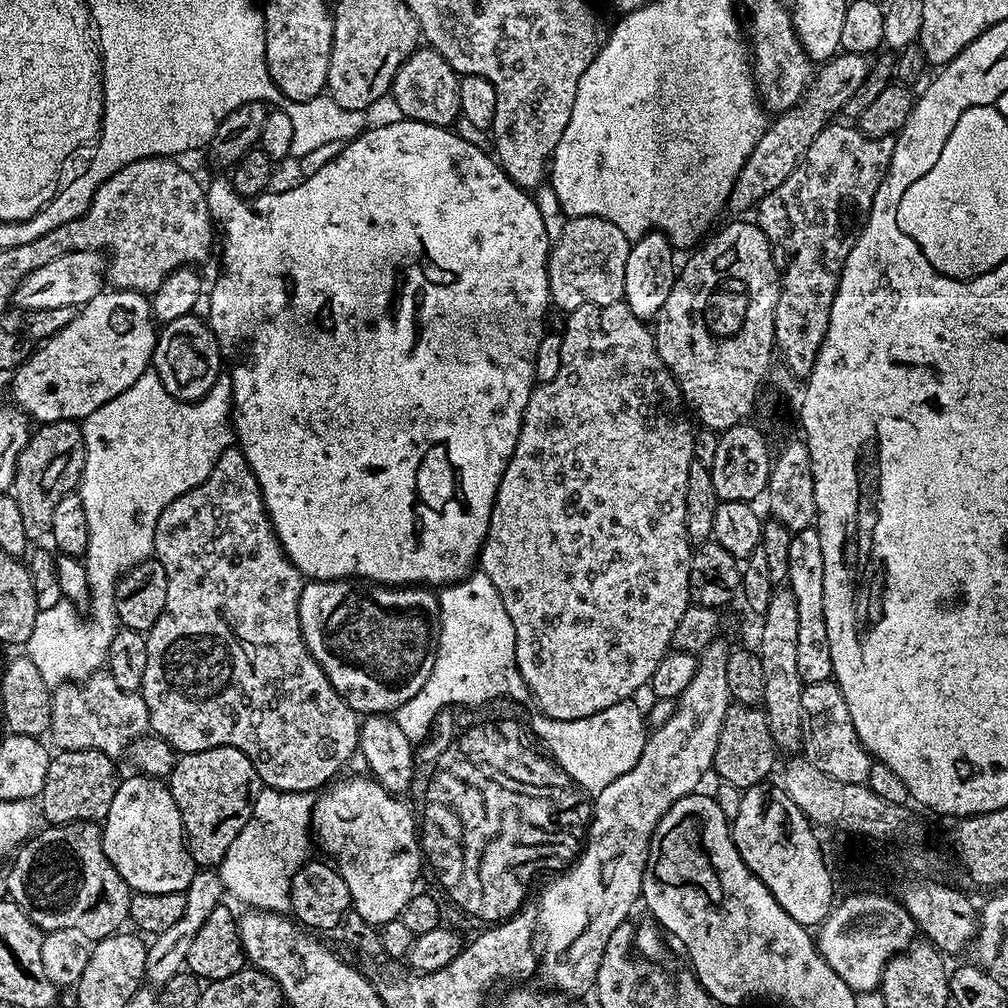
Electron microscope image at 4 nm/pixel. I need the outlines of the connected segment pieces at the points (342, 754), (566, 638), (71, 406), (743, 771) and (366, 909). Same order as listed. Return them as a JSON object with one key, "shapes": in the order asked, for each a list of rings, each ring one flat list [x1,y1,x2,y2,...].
{"shapes":[[[233,446,223,452,218,458,218,462,214,466,212,473,206,478,206,482,199,484,197,488,192,488,186,494,182,494,178,498,174,498,174,502,170,502,170,506,166,506,166,510,162,510,162,518,158,518,158,526,154,530,154,546,156,547,154,556,162,562,162,570,166,570,166,606,164,612,158,614,158,622,154,622,154,626,146,633,148,641,146,642,146,674,142,674,142,686,140,687,140,697,146,702,146,710,148,711,148,726,155,735,164,739,177,753,197,752,198,750,210,750,218,746,234,746,238,750,242,750,242,754,246,754,246,758,250,758,250,762,254,762,254,770,258,770,258,778,261,785,266,788,274,788,283,792,311,792,323,789,329,782,335,781,341,775,339,773,351,761,352,757,357,755,360,747,360,727,361,717,354,709,340,697,338,690,334,690,334,686,330,686,330,678,326,678,326,674,322,670,322,666,318,666,318,662,310,654,310,650,306,646,306,642,302,638,302,630,298,622,298,598,300,592,304,589,306,583,305,577,301,576,298,569,290,562,290,558,284,553,284,547,280,544,279,538,276,536,275,530,272,529,272,519,268,516,268,511,264,505,264,496,260,493,258,482,254,478,254,474,250,470,250,462,246,462,246,458,240,452,239,447]],[[621,302,610,306,578,306,578,310,567,313,568,325,562,328,562,366,558,366,558,374,555,378,550,378,550,382,536,384,530,394,530,402,524,411,522,426,518,434,518,442,514,446,514,454,502,474,502,482,498,486,498,494,494,498,494,506,490,514,490,526,484,539,484,549,480,551,478,561,479,567,490,576,490,581,494,582,494,587,501,595,502,605,506,608,506,613,510,616,510,621,514,624,514,634,516,635,517,666,521,671,521,676,528,686,531,699,536,699,536,704,543,715,551,720,577,720,586,718,590,714,598,714,610,706,614,706,620,700,632,700,635,692,640,687,647,685,651,681,654,670,658,670,658,662,662,662,664,655,669,652,674,634,678,630,678,622,682,614,690,607,690,562,692,561,692,549,694,547,686,534,686,474,690,470,693,462,692,440,694,424,686,411,684,398,680,394,680,385,676,383,672,372,662,362,662,358,656,349,656,337,653,329,643,320,639,320,628,308,628,305]],[[117,287,116,292,105,290,92,298,77,311,76,317,58,334,45,340,19,368,11,373,11,403,33,421,49,424,59,420,82,422,98,406,106,406,110,398,118,398,122,390,130,390,153,363,153,352,158,333,158,324,152,314,152,301,143,292,131,292]],[[729,704,722,722,722,734,718,734,718,750,712,759,712,768,720,775,719,779,742,790,765,783,771,777,768,775,776,764,776,756,778,749,763,711,751,704]],[[356,774,353,780,339,779,319,793,312,808,312,832,320,844,333,856,336,871,342,874,346,890,350,890,351,911,358,913,366,922,382,926,391,920,399,920,406,902,416,895,416,879,422,868,422,840,418,835,418,820,403,804,399,795,392,795,364,774]]]}

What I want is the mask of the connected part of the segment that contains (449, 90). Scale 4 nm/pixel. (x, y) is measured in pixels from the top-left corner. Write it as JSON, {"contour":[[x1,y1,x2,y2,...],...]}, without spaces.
{"contour":[[417,47,406,62,397,70,390,89,391,99,396,99,396,108,405,120,426,122,430,126,451,129,461,117,460,76,452,69,450,62,442,58,433,48]]}

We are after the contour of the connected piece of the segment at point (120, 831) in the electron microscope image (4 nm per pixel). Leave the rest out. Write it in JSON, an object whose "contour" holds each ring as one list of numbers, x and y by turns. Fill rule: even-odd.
{"contour":[[143,774,133,775,129,780,121,779,118,790,114,794,114,802,110,802,110,814,106,814,106,818,102,821,102,846,106,858,110,858,114,870,122,874,122,878,133,892,142,894,185,893,197,874,198,866,188,853,186,833,172,792,163,779]]}

